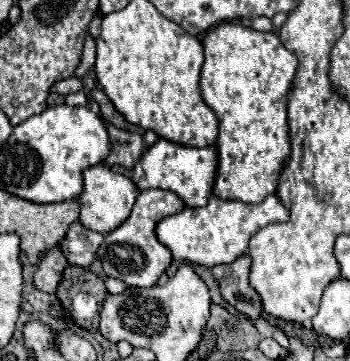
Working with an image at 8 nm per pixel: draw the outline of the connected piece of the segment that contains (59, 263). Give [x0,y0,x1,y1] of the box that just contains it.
[34,247,68,293]

